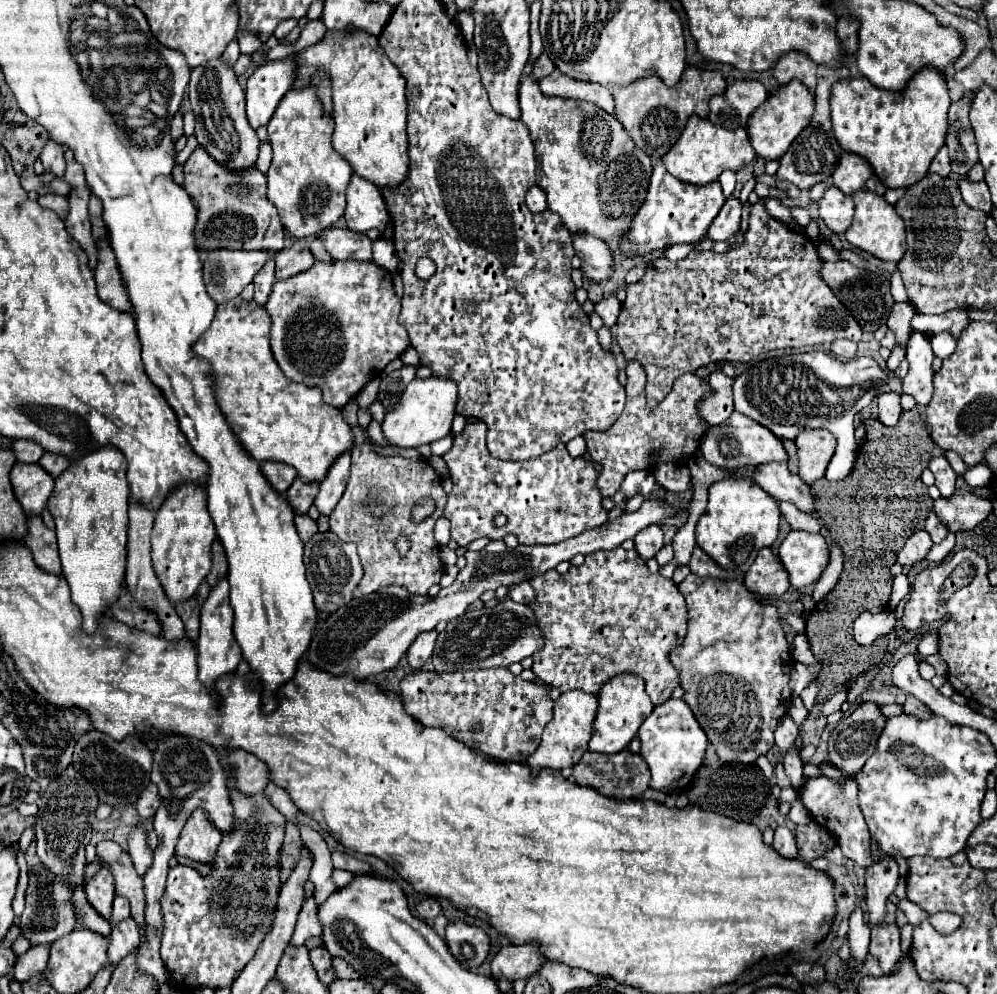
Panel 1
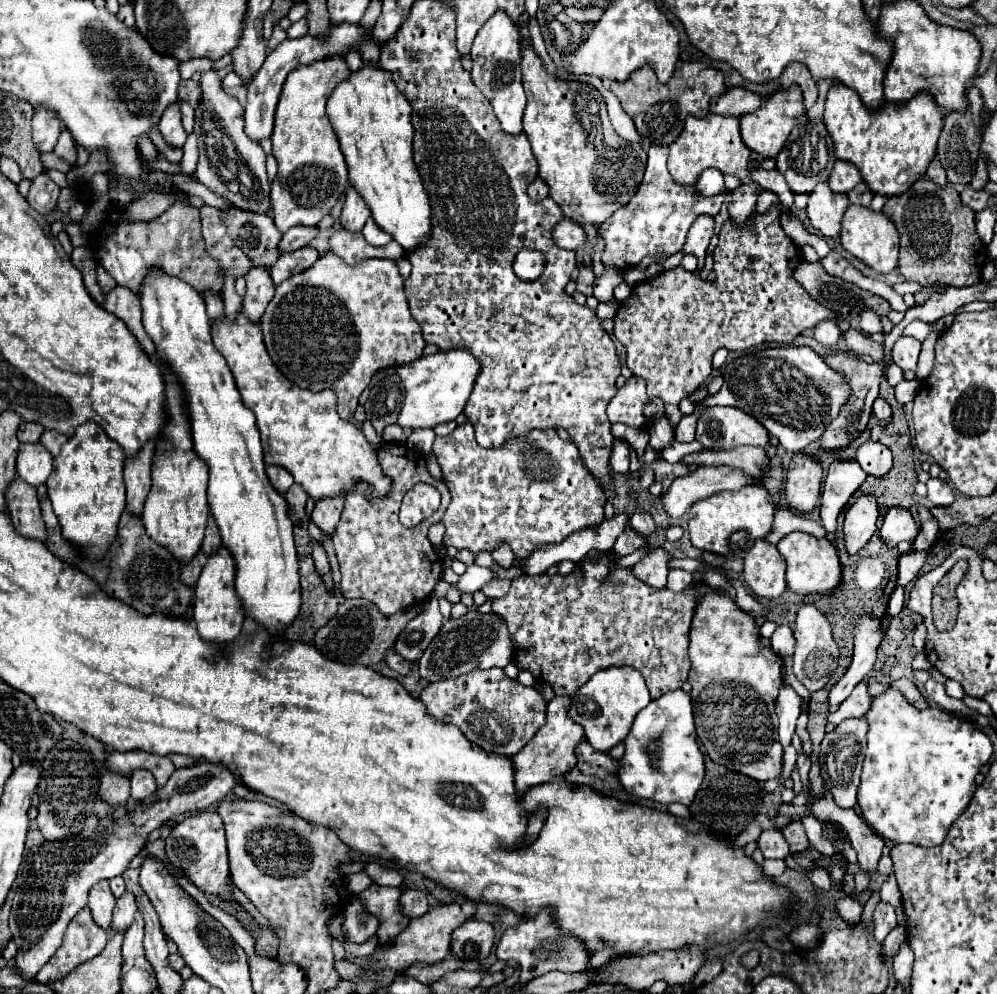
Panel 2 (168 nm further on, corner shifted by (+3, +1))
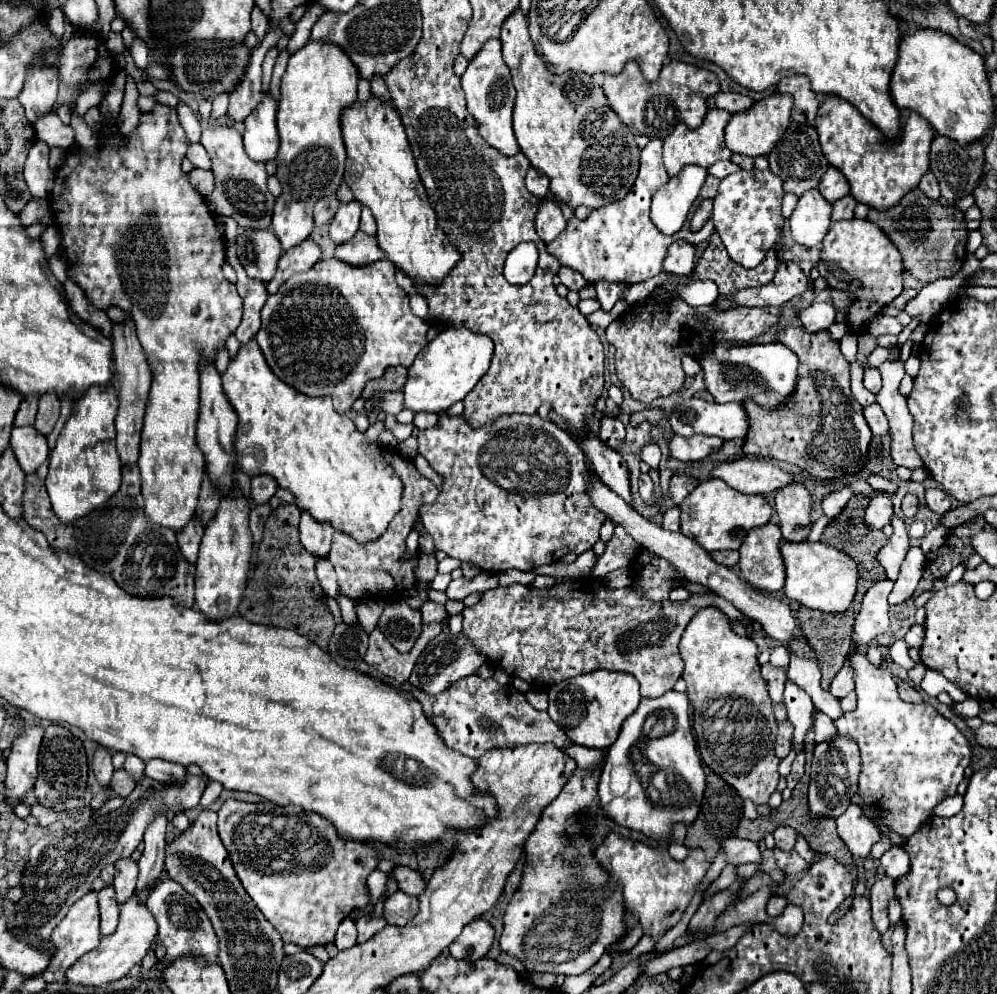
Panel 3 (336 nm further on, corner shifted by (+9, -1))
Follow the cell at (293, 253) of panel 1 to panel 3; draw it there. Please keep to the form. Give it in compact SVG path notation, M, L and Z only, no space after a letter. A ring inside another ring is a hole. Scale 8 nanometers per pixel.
M307 239L301 245L285 251L283 257L279 259L279 267L277 267L277 273L275 273L273 281L267 285L269 295L273 295L291 275L309 271L317 261L321 261L321 249L311 239Z

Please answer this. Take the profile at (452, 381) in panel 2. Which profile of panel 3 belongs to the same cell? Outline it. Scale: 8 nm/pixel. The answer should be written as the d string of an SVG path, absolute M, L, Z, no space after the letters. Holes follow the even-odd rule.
M447 327L437 333L433 341L425 345L425 349L417 355L409 369L409 379L403 387L405 393L405 407L413 413L427 411L427 413L441 413L449 409L453 403L461 401L485 375L489 369L493 355L493 341L487 335Z

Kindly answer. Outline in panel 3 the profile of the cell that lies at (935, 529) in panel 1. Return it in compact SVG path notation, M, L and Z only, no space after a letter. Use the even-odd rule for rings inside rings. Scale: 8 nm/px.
M907 493L907 495L903 497L903 501L901 501L901 511L903 511L907 517L915 517L915 513L917 513L917 497L911 495L911 493Z

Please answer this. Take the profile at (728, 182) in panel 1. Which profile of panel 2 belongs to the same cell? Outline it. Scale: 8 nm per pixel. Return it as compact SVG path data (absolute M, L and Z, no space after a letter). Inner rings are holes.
M707 169L699 181L697 181L697 189L703 195L717 195L723 193L725 189L725 181L723 181L723 173L719 173L719 169Z

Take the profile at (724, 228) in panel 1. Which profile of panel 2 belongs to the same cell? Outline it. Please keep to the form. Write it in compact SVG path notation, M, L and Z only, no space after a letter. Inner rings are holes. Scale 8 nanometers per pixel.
M699 217L693 223L693 227L689 229L687 243L685 243L683 251L685 253L693 253L699 259L703 259L705 257L705 251L709 247L709 241L713 237L713 225L715 225L715 219L713 217Z

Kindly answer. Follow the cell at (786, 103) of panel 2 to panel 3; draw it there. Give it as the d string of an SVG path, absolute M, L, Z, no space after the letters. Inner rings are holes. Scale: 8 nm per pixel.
M773 93L759 103L755 103L749 111L743 111L741 115L733 115L729 125L725 127L725 143L733 153L759 157L767 155L775 143L781 139L781 135L787 131L791 123L791 109L793 109L793 97L783 93Z

